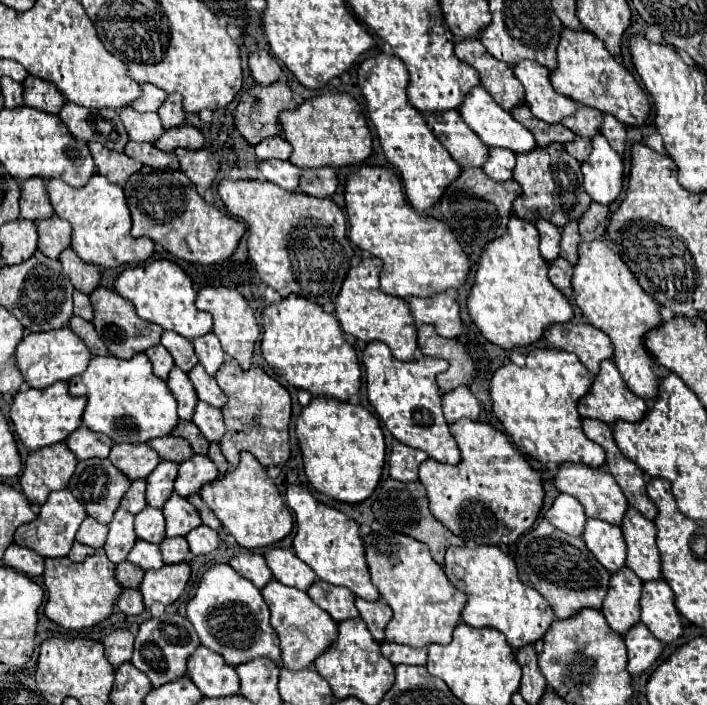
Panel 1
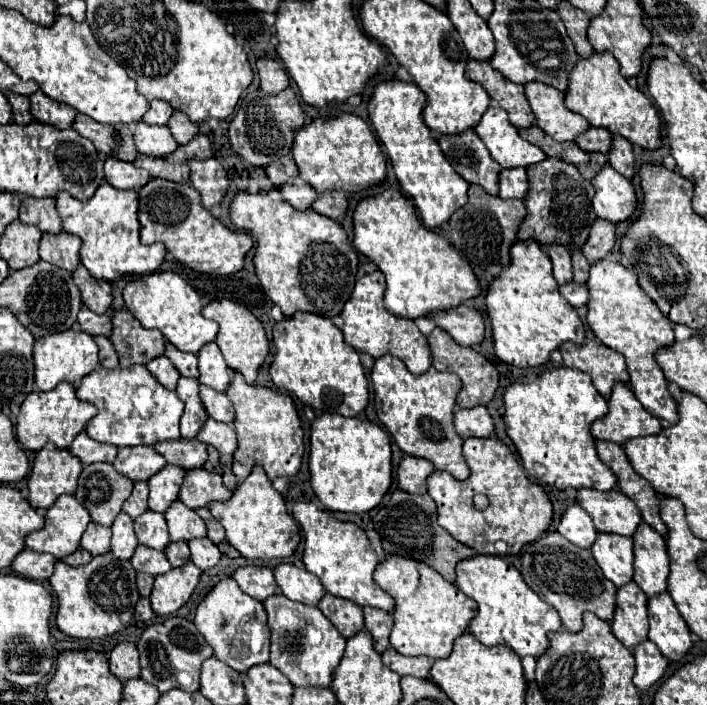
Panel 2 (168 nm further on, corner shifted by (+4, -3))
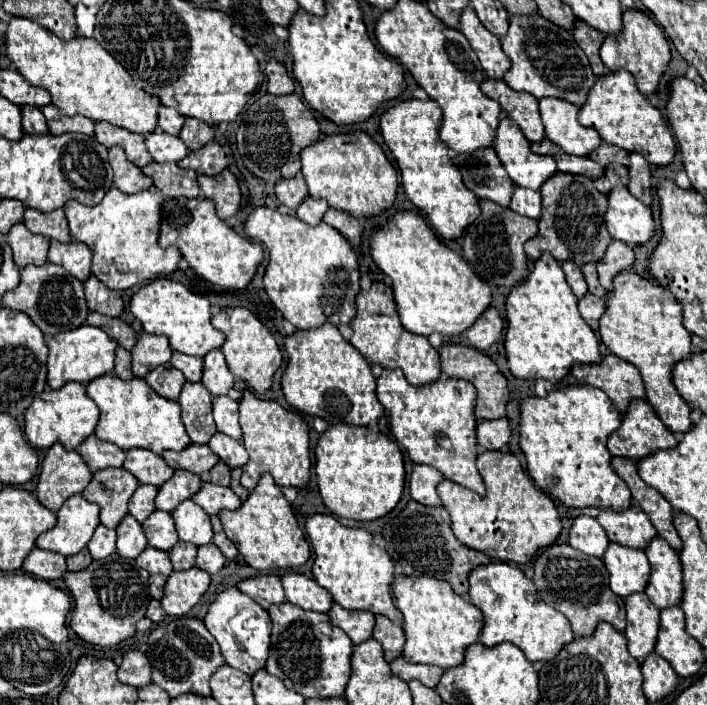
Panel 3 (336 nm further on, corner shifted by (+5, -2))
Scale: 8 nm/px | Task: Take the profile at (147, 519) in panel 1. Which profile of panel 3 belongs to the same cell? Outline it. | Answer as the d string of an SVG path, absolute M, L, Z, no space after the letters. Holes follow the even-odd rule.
M153 511L143 523L141 523L147 543L155 549L163 549L169 551L179 539L177 539L177 531L171 519L171 513L165 511Z

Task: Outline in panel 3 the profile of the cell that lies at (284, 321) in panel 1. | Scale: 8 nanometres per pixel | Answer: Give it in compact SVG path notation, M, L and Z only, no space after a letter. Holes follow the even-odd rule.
M321 325L315 329L295 331L285 337L283 347L287 353L287 363L283 369L281 387L289 405L313 417L323 417L329 423L333 421L349 425L369 425L373 419L379 419L383 415L383 407L375 393L375 377L371 375L371 363L349 341L341 337L335 325Z

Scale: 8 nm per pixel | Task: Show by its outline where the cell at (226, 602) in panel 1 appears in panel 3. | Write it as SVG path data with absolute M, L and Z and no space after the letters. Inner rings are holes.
M227 587L225 591L217 593L215 601L209 605L209 611L203 619L207 631L217 639L223 659L227 665L253 675L255 671L265 667L269 645L271 645L271 619L269 613L255 603L251 597L241 593L237 587Z

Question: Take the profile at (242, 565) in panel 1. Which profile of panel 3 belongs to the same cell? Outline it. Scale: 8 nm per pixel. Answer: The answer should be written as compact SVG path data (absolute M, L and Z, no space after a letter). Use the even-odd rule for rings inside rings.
M257 575L257 577L247 577L237 583L237 589L249 595L253 601L269 609L273 603L283 603L283 587L277 575Z

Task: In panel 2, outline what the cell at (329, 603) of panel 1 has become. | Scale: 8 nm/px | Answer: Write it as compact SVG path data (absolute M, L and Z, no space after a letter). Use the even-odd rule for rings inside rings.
M326 594L320 600L318 608L338 628L338 632L344 638L352 638L354 632L364 630L364 614L362 614L362 608L356 606L354 602L348 602L344 598L336 598L332 594Z

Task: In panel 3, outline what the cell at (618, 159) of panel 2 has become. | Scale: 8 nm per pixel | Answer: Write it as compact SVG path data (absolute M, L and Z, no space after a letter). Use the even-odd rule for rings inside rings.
M629 153L629 191L645 205L651 205L651 165L639 155Z

